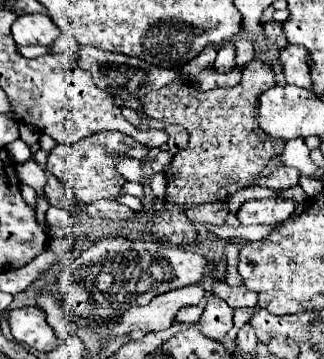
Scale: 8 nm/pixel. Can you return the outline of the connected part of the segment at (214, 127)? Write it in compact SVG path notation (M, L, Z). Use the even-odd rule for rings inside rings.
M253 60L245 66L241 84L235 88L213 88L203 92L191 78L181 74L175 82L139 98L141 112L163 124L179 124L191 134L189 146L177 152L165 170L165 196L153 198L155 212L153 220L147 224L149 234L177 246L193 244L197 240L197 230L185 214L187 208L205 202L227 202L231 194L257 184L255 180L265 170L267 162L285 150L281 138L257 132L257 98L273 86L275 72L271 64Z

